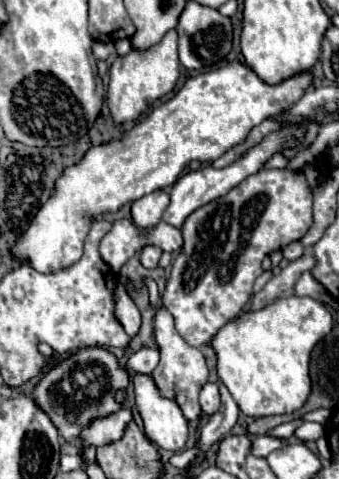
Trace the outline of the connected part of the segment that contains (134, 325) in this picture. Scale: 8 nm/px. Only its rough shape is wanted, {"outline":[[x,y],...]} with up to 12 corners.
{"outline":[[121,283],[115,289],[115,315],[125,333],[135,337],[141,313]]}

